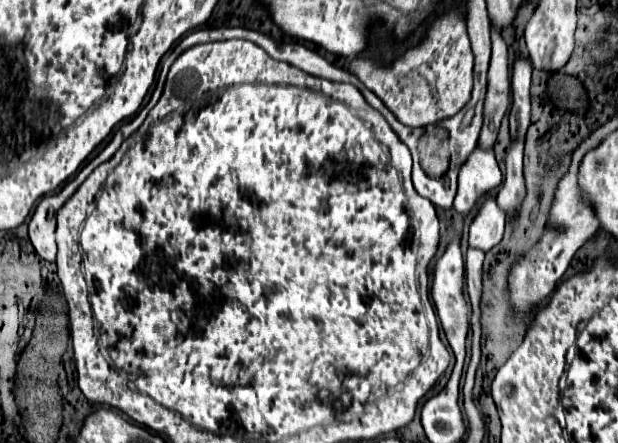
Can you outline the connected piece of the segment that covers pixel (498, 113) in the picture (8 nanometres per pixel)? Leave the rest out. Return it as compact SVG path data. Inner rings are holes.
M492 31L492 59L488 69L488 91L484 101L484 123L480 131L480 145L492 147L498 135L500 121L510 103L510 71L508 49L500 31Z

